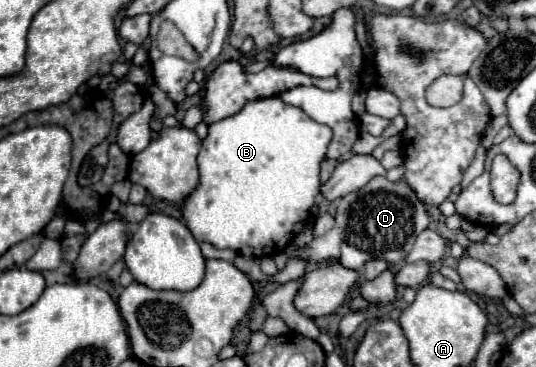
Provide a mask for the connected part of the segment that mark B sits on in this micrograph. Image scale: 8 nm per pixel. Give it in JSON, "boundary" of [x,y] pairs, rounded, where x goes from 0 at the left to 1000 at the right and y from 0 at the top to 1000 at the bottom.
{"boundary":[[[519,259],[515,264],[493,264],[493,270],[474,270],[463,275],[440,313],[429,313],[414,330],[403,330],[396,341],[388,341],[388,368],[377,384],[377,406],[369,417],[369,460],[373,460],[373,499],[366,510],[366,520],[358,531],[351,531],[351,542],[343,548],[343,597],[347,613],[354,619],[358,640],[369,657],[388,657],[407,678],[437,678],[448,695],[470,700],[470,695],[507,695],[515,684],[534,678],[534,668],[549,651],[549,640],[560,635],[560,624],[567,619],[567,608],[578,597],[578,569],[590,553],[593,531],[597,531],[597,444],[608,428],[612,395],[619,379],[619,351],[612,341],[590,335],[582,330],[563,297],[549,292],[549,286],[534,286]]]}

